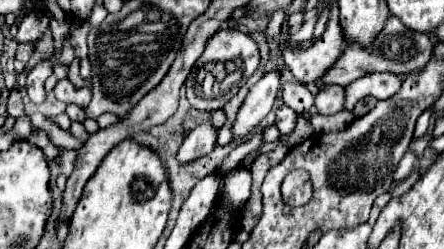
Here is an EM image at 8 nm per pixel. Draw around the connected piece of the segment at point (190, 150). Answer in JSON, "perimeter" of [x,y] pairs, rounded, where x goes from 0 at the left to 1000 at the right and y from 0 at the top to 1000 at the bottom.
{"perimeter":[[[473,482],[446,498],[410,570],[396,635],[405,659],[428,659],[464,618],[473,618],[486,586],[486,522],[473,506]]]}

